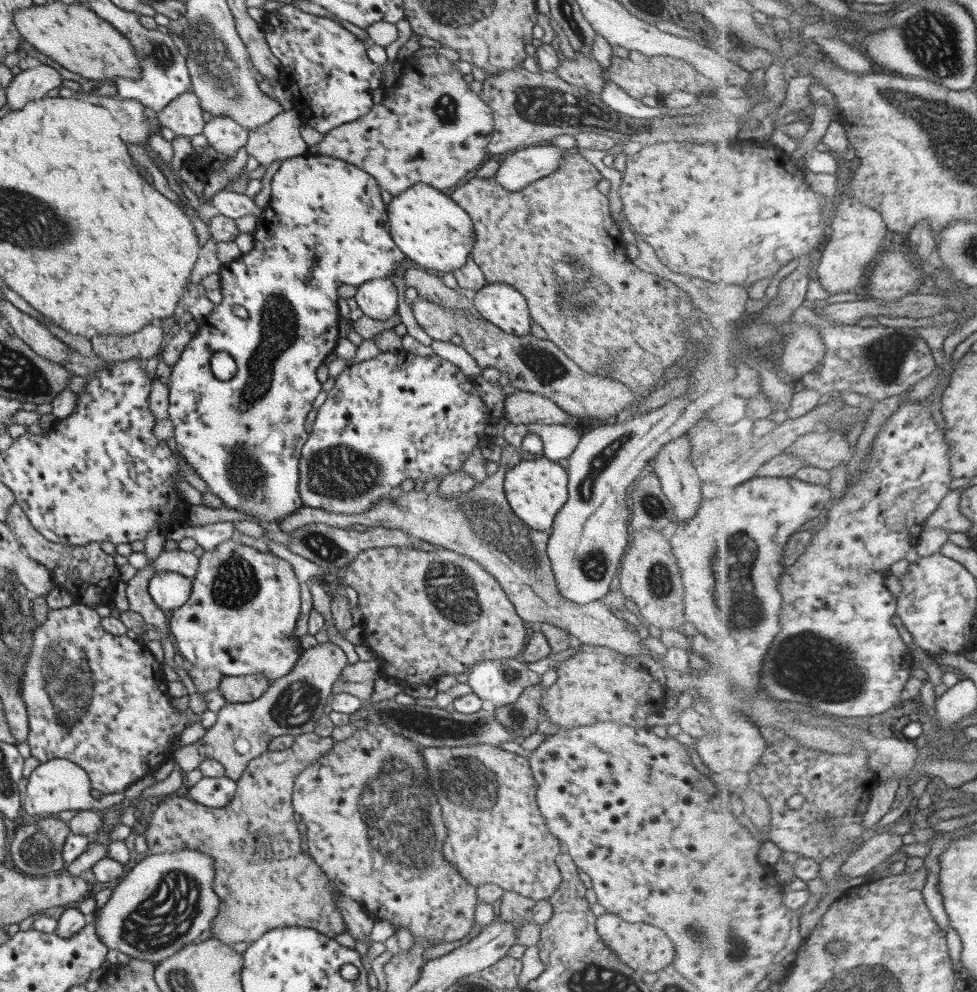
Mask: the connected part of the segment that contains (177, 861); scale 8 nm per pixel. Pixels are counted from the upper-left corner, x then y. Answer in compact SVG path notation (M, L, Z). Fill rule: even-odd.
M199 850L148 854L112 884L110 897L95 911L95 935L108 949L151 963L159 963L186 944L193 943L202 932L210 929L212 918L218 911L219 901L212 889L212 880L215 878L214 862L208 854Z

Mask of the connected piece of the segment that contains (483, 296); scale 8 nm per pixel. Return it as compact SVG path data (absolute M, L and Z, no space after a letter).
M505 282L486 283L476 293L472 305L481 319L503 332L523 336L529 332L526 300Z

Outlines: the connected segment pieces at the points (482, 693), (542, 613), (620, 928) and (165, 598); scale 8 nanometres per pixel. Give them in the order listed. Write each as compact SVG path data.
M499 659L477 661L467 671L466 684L471 688L481 701L490 702L494 707L501 707L513 703L521 692L529 686L535 686L540 682L540 676L527 669L525 663L516 659Z
M499 465L495 473L456 498L440 498L437 491L427 494L423 490L412 489L407 493L399 493L396 499L391 501L388 494L361 514L327 512L322 508L302 505L282 518L277 528L287 533L303 525L322 523L338 529L345 529L351 524L363 524L371 531L377 527L402 530L409 535L414 547L423 542L424 547L443 547L479 563L489 575L498 580L509 602L526 625L545 622L562 628L580 645L607 648L625 657L649 656L652 660L661 662L662 659L653 657L647 648L643 647L642 640L631 627L609 611L603 600L597 599L580 605L560 595L546 555L549 533L529 528L513 514L502 485L505 473L504 466Z
M605 912L596 917L595 932L602 943L607 945L607 948L616 956L618 963L625 964L634 971L657 973L673 962L674 944L663 930L656 926L628 923L616 914Z
M158 570L148 581L147 592L151 600L162 610L179 608L189 598L192 582L182 574Z

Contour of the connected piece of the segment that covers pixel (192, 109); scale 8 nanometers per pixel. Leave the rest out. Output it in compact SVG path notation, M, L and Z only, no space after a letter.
M183 92L167 103L154 115L158 123L169 128L174 136L190 138L201 134L205 120L197 97L192 92Z

